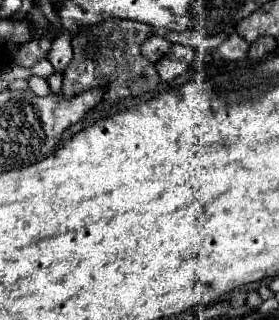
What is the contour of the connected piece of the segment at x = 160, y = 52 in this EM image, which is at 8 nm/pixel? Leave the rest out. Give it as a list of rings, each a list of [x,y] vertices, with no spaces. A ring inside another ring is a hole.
[[[150,36],[144,44],[142,44],[142,56],[148,58],[150,62],[158,62],[168,50],[170,50],[170,42],[162,36]]]

